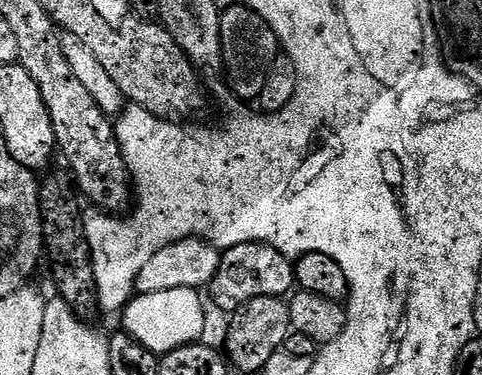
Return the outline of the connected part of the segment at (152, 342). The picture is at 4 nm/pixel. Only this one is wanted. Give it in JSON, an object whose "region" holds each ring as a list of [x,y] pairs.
{"region":[[[191,287],[138,294],[125,305],[123,331],[158,357],[196,344],[200,340],[197,338],[205,331],[205,307],[201,304],[201,294],[200,290]]]}

